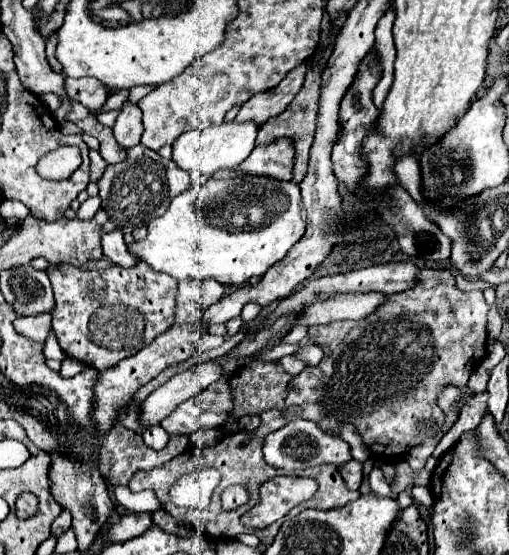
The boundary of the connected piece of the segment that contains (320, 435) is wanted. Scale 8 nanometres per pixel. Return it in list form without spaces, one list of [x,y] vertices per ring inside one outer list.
[[[291,420],[287,426],[269,434],[265,440],[265,446],[263,446],[263,456],[271,466],[285,468],[288,472],[319,466],[319,464],[343,466],[353,458],[351,446],[345,440],[333,438],[325,432],[319,432],[317,424],[313,424],[309,420]]]

